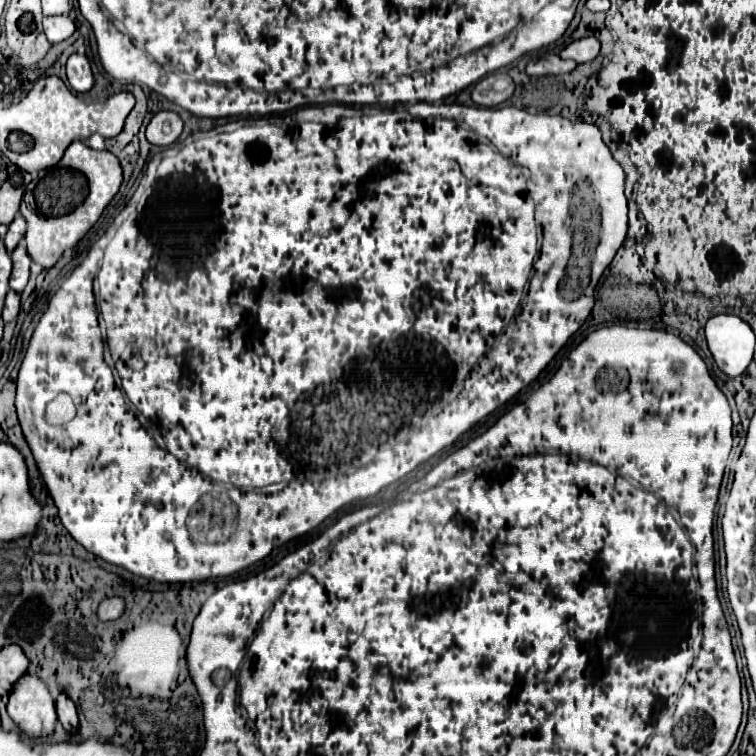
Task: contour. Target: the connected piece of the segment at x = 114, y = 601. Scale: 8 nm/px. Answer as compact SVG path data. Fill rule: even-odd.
M111 597L99 605L99 619L101 621L113 621L113 619L121 617L123 611L125 611L125 601L121 597Z

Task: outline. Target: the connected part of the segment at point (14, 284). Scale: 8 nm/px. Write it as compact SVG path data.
M21 241L13 253L11 253L11 259L13 259L13 273L11 273L11 289L21 293L29 281L29 265L31 265L31 259L27 255L27 249L25 249L25 241Z

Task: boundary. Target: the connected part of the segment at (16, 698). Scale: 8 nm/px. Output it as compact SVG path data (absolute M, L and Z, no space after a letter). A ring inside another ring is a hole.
M25 673L13 685L7 701L9 717L29 735L47 737L55 727L55 699L35 673Z

